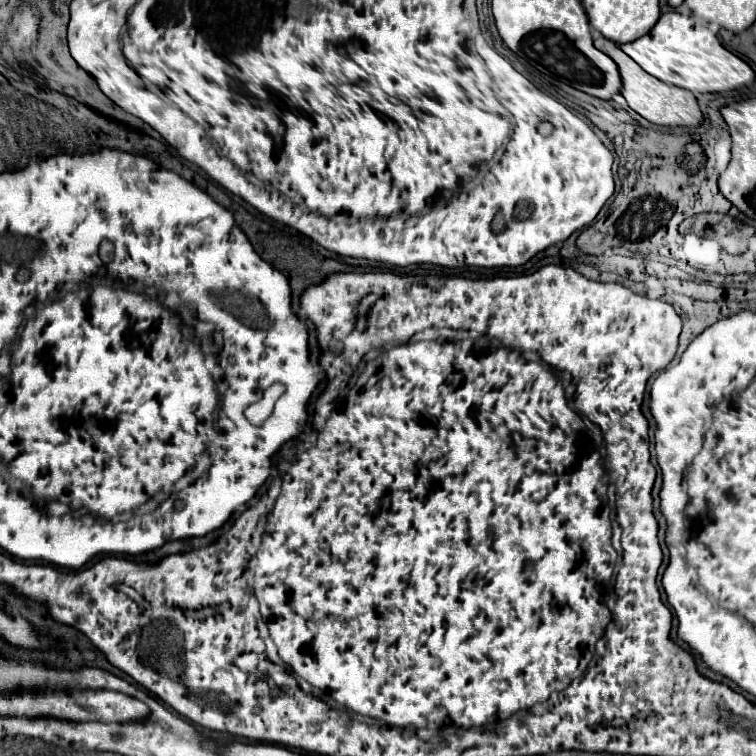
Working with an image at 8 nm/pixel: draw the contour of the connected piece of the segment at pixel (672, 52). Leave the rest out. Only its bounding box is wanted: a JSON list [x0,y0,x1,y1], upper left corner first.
[621,12,755,92]

